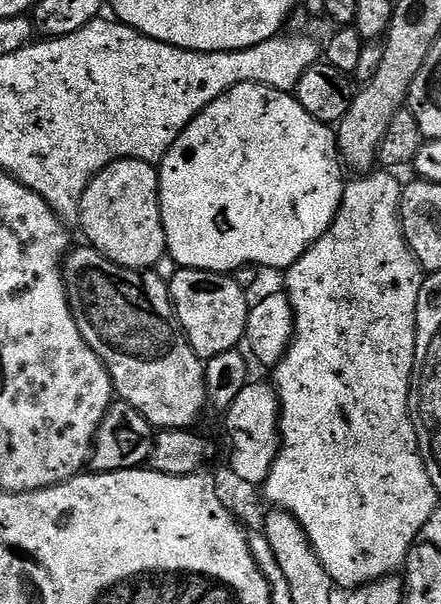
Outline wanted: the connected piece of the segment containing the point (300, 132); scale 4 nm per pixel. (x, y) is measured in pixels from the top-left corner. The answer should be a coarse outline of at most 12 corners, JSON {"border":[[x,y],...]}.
{"border":[[239,83],[159,162],[183,269],[289,269],[329,230],[336,132]]}

